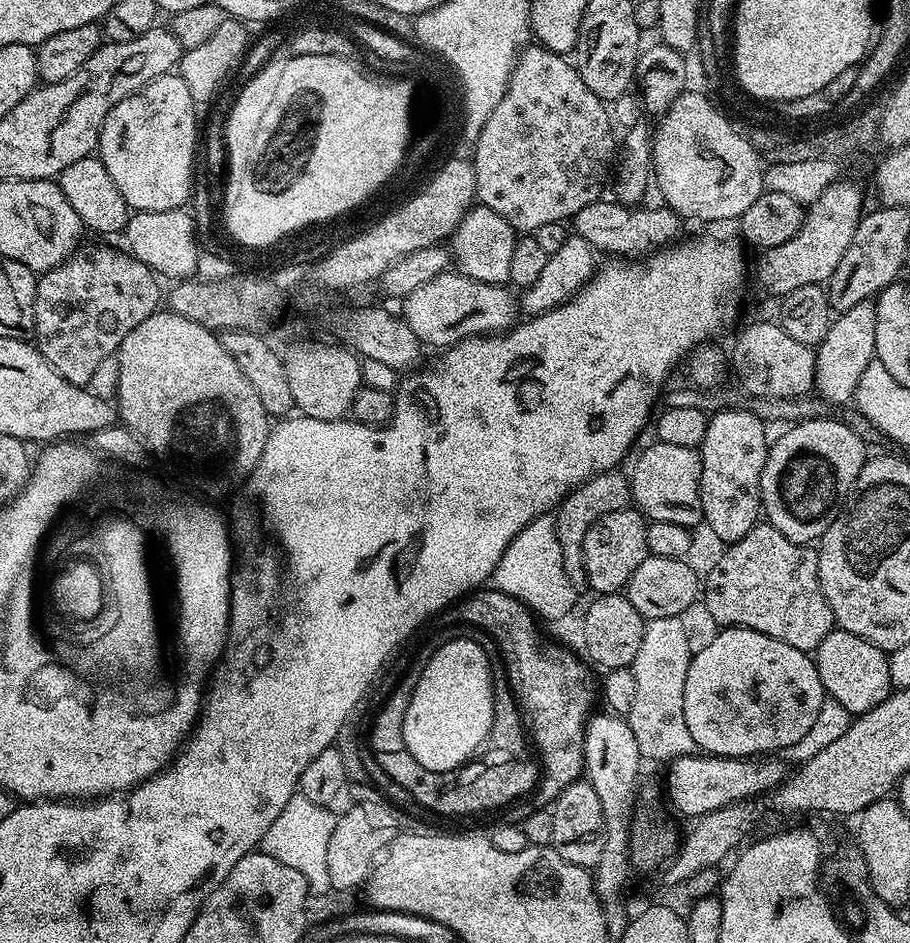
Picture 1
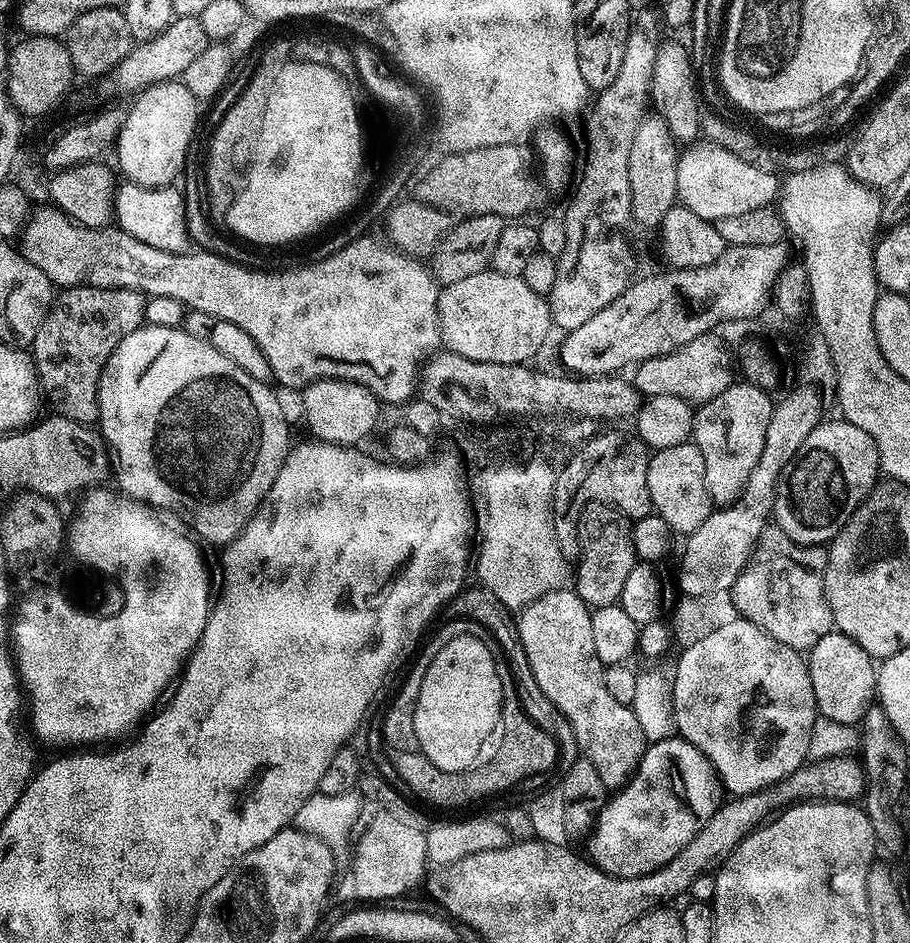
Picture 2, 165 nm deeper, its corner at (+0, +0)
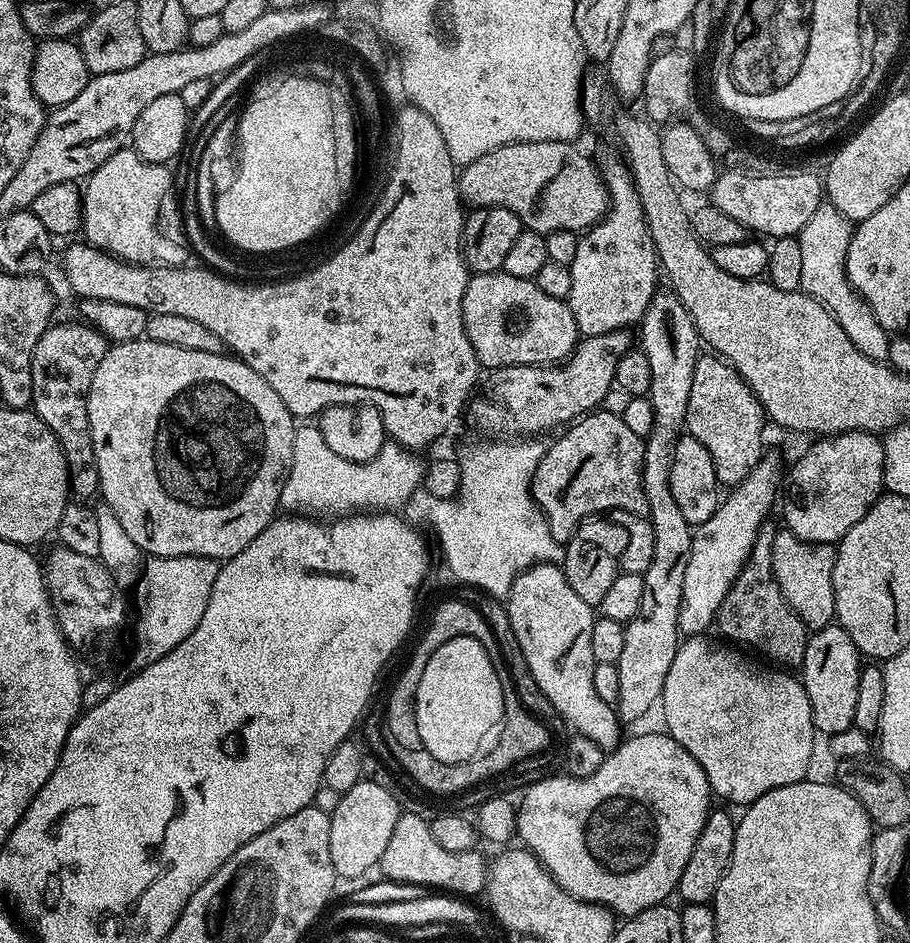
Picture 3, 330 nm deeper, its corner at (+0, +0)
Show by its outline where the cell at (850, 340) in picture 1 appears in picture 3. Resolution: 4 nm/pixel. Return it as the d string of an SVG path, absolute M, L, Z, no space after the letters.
M772 450L765 451L758 466L754 466L747 478L729 491L732 492L729 496L725 495L721 499L707 522L693 531L690 562L686 562L686 578L682 581L682 606L678 610L681 637L699 637L707 633L704 631L708 627L711 629L715 625L716 615L726 594L740 576L754 542L765 527L764 519L767 518L772 503L775 500L777 503L781 495L785 476L786 464L784 468L779 454Z

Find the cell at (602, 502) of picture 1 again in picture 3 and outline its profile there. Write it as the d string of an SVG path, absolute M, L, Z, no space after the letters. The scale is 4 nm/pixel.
M593 410L580 417L567 430L561 431L557 435L561 436L553 444L549 443L545 447L544 456L536 467L536 476L532 479L532 497L550 526L550 534L554 534L554 542L559 544L567 545L577 526L590 516L608 514L615 510L647 517L648 503L642 482L644 440L634 434L630 426L626 426L623 415L616 413L615 416L612 412L604 411Z

